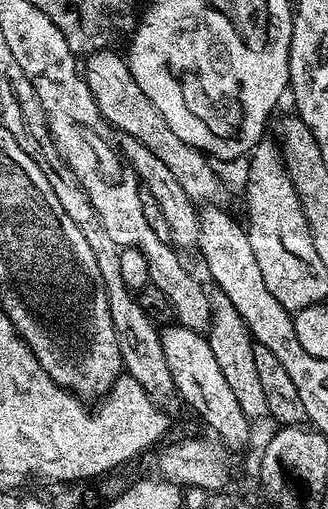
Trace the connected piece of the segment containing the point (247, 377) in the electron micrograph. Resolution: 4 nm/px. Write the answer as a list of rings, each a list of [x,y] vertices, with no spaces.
[[[218,290],[210,293],[211,298],[211,326],[205,335],[209,346],[213,350],[213,358],[217,358],[217,366],[221,366],[221,374],[228,384],[229,390],[233,390],[237,398],[237,406],[247,415],[248,420],[258,421],[258,416],[268,415],[267,399],[261,390],[261,381],[257,379],[257,366],[253,363],[251,346],[253,337],[247,328],[247,323],[237,314],[237,306],[225,298],[225,294]]]

